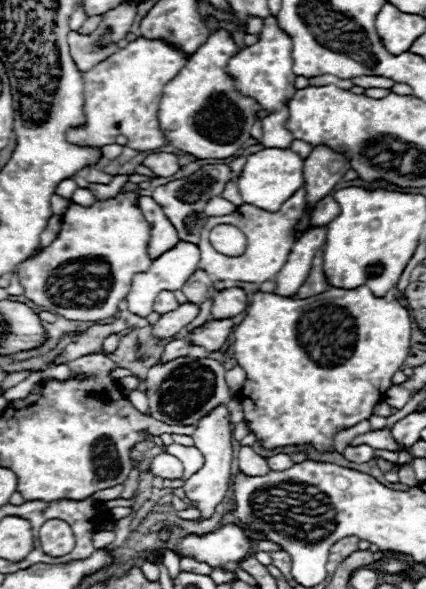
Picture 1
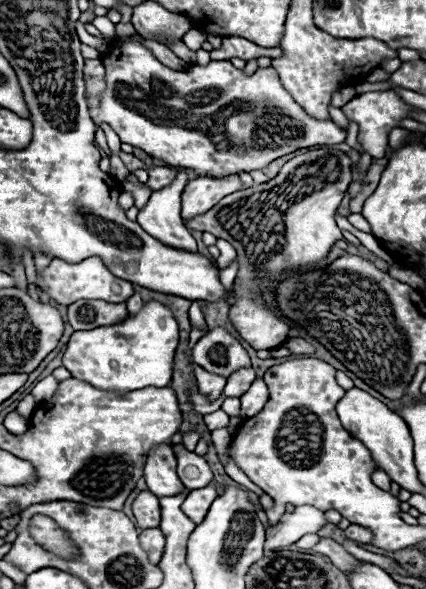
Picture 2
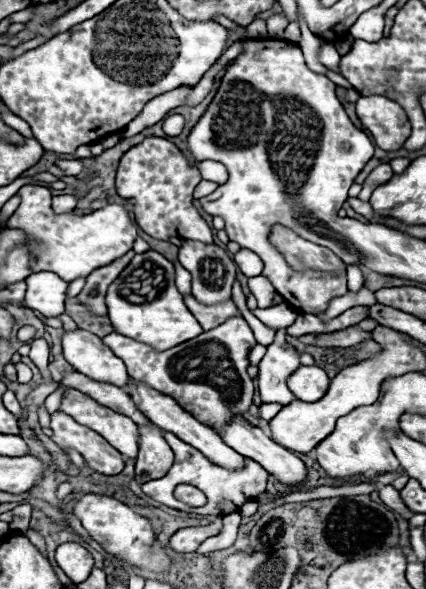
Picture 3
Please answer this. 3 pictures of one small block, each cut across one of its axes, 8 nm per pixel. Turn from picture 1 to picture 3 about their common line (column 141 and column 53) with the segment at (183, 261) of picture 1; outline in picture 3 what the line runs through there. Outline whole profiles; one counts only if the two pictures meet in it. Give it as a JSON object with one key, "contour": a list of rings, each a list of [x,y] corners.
{"contour":[[[36,272],[26,278],[28,290],[24,294],[24,306],[36,314],[60,316],[64,314],[64,300],[68,284],[52,272]]]}

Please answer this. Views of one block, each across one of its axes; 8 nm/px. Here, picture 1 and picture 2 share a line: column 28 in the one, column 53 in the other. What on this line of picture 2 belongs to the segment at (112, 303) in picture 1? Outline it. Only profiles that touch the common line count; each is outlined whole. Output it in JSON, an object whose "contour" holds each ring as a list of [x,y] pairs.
{"contour":[[[98,256],[86,258],[78,264],[70,264],[60,258],[54,258],[50,266],[36,272],[36,278],[38,278],[38,288],[62,306],[70,306],[76,300],[106,300],[116,304],[116,302],[126,302],[134,294],[132,282],[114,276]]]}

